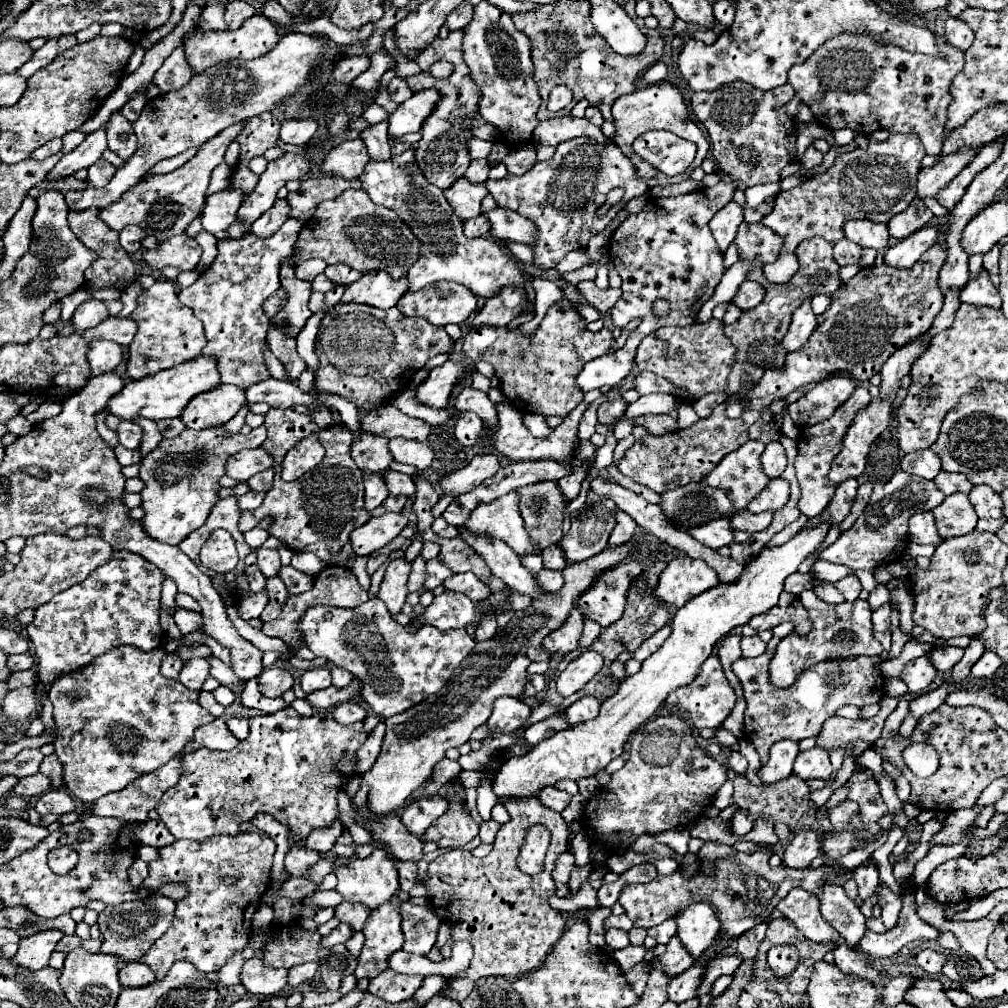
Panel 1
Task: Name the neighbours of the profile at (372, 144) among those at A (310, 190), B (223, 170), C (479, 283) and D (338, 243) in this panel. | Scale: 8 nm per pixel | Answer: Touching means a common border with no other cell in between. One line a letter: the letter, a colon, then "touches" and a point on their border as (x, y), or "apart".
A: apart
B: apart
C: touches (381, 159)
D: apart

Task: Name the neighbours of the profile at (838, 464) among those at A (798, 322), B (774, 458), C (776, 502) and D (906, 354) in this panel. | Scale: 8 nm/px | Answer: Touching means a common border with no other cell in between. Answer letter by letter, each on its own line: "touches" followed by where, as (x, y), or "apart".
A: apart
B: apart
C: apart
D: touches (886, 397)

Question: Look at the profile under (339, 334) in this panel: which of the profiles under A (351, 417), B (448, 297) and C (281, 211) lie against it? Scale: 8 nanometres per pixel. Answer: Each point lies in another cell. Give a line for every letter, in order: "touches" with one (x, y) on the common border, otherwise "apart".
A: touches (343, 398)
B: touches (417, 316)
C: apart

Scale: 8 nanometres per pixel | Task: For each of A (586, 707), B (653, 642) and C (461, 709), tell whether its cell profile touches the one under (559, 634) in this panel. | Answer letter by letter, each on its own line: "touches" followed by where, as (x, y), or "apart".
A: apart
B: apart
C: touches (559, 626)

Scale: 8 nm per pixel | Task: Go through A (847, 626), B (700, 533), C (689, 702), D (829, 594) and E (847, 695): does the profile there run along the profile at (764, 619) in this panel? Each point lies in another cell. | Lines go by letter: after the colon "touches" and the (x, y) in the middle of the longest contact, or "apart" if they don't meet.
A: touches (808, 618)
B: apart
C: apart
D: apart
E: touches (783, 622)

